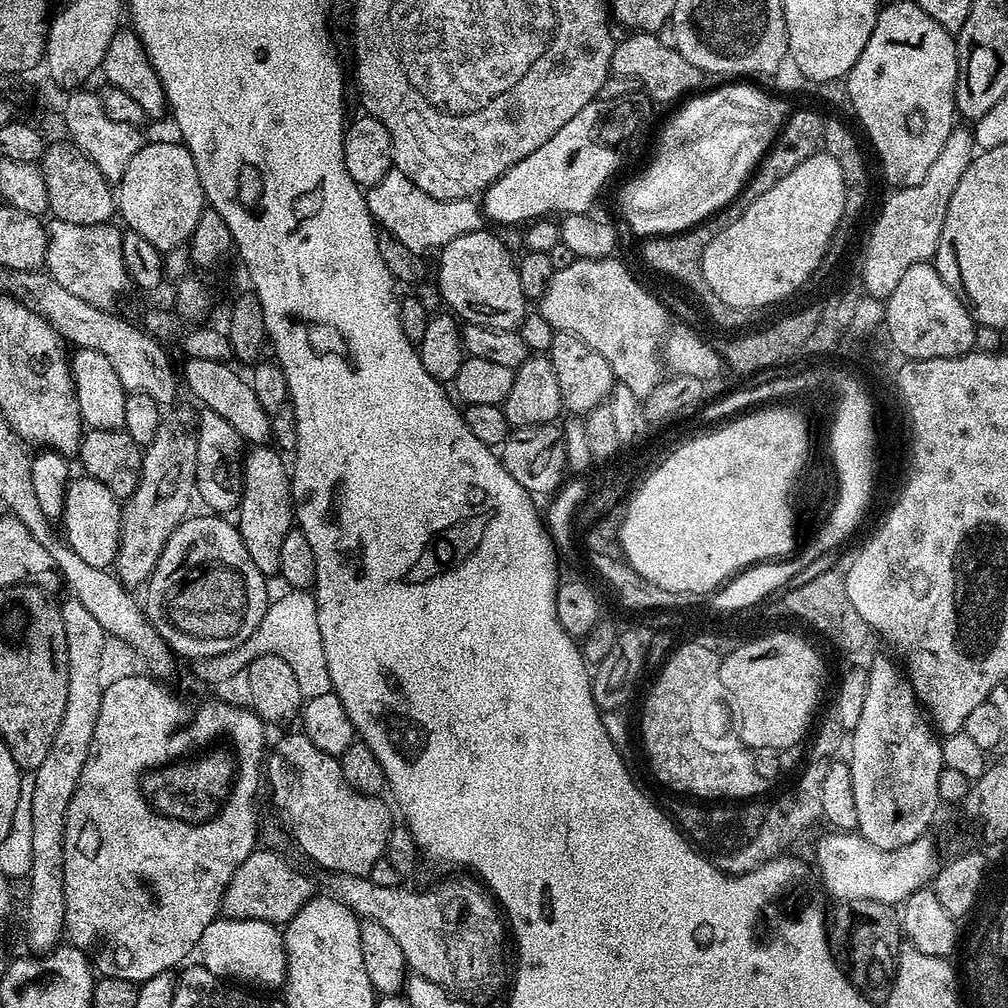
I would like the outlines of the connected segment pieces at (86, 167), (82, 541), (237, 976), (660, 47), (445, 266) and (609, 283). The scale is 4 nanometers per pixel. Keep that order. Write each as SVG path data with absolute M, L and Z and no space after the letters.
M49 143L38 167L42 174L42 182L46 184L48 212L55 219L78 226L107 224L113 219L112 216L117 211L113 185L75 144Z
M87 474L69 479L64 490L63 539L68 547L90 566L111 569L116 562L116 551L120 548L120 510L121 501L102 482Z
M217 918L214 922L210 922L210 926L206 926L206 930L202 930L202 938L198 945L198 960L203 964L206 970L210 970L210 974L214 978L219 978L224 982L235 982L240 986L248 986L244 984L257 984L260 988L276 988L279 989L284 983L284 941L282 939L282 932L277 925L270 922L262 922L261 920L230 920L227 918Z
M639 30L628 34L624 41L621 39L617 43L612 52L611 70L613 77L624 77L637 85L640 83L644 87L641 88L643 95L657 105L687 97L689 93L696 90L691 88L698 87L703 80L706 80L705 72L698 70L698 66L686 62L686 58L682 58L682 54L676 47L671 43L663 44L660 38L659 35Z
M483 230L476 233L464 233L439 249L440 269L436 272L436 280L440 283L441 298L453 308L449 309L461 321L510 332L519 329L520 324L524 321L526 297L522 290L522 282L518 282L517 261L514 256L512 260L507 246L498 237L491 236L488 232L488 230Z
M577 258L573 264L566 266L566 270L553 271L550 278L550 286L546 286L546 294L541 296L538 301L538 311L542 314L542 318L546 318L546 322L550 322L550 326L557 332L569 332L578 337L582 342L586 342L586 346L590 346L594 350L598 350L598 354L602 354L602 358L606 358L606 362L610 362L610 370L616 375L617 381L622 385L625 384L637 398L643 398L650 394L650 390L654 390L661 381L665 379L666 367L662 359L662 349L665 345L665 339L670 332L670 323L668 324L668 312L628 273L628 268L622 261L617 258L609 258L606 260L581 260Z

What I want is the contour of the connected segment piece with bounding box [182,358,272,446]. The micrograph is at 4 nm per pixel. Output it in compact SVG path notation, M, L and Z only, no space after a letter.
M202 358L185 359L183 363L182 384L192 391L197 405L214 410L218 418L226 418L226 422L230 422L230 426L234 426L234 430L240 435L241 441L249 445L260 446L269 439L272 430L269 413L258 406L258 398L254 398L254 390L248 385L247 379L243 375L240 377L232 373L231 363L205 362Z

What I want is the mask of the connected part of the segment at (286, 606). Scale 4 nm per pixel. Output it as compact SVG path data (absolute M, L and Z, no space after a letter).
M288 590L285 593L285 596L280 596L277 600L275 597L269 603L262 622L258 622L254 634L250 634L246 642L217 656L195 657L191 661L193 674L204 684L224 684L236 675L240 676L259 655L277 655L293 670L304 700L331 692L330 672L326 670L326 658L322 650L322 634L318 634L316 597L308 590Z

